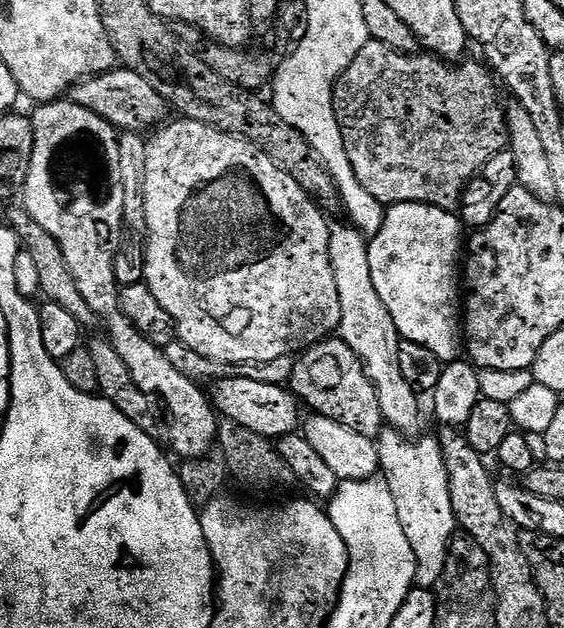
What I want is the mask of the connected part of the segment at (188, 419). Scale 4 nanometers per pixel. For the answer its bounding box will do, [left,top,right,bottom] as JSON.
[23,100,219,460]

